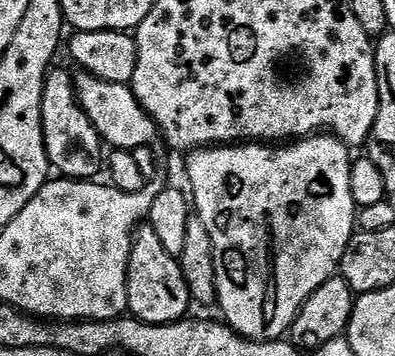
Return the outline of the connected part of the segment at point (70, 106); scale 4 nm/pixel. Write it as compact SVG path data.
M53 67L50 68L49 72L46 75L45 79L45 90L43 91L43 103L41 104L41 122L43 123L43 135L45 136L45 150L47 151L47 155L49 156L49 164L52 166L54 170L57 169L62 178L65 179L72 179L75 181L91 181L94 180L98 175L96 174L97 172L100 171L102 172L103 166L106 164L107 161L107 153L106 150L103 148L103 142L100 137L99 131L96 130L96 127L93 126L93 123L91 119L88 118L88 115L86 111L84 111L83 107L80 105L80 99L77 97L77 89L76 89L76 83L74 81L74 74L71 72L70 74L68 73L67 70L65 69L57 69L58 67Z

